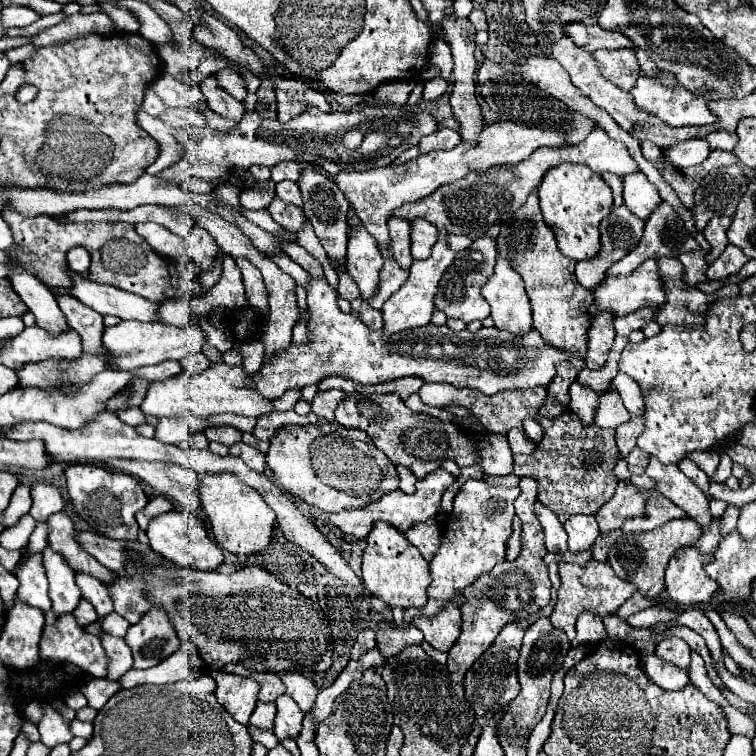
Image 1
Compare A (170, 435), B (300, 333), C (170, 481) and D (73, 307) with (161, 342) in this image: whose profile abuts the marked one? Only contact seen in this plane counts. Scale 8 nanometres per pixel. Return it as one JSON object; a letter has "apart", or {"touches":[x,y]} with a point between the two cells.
{"A":"apart","B":"apart","C":"apart","D":{"touches":[103,344]}}

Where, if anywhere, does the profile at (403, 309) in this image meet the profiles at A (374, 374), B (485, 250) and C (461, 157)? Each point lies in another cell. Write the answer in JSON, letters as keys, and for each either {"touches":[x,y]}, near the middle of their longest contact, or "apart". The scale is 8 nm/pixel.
{"A":{"touches":[420,326]},"B":{"touches":[439,281]},"C":{"touches":[396,290]}}

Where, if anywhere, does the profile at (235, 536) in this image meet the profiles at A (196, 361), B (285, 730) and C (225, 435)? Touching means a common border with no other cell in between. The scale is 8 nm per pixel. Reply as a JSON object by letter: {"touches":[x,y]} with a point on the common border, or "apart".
{"A":"apart","B":"apart","C":"apart"}

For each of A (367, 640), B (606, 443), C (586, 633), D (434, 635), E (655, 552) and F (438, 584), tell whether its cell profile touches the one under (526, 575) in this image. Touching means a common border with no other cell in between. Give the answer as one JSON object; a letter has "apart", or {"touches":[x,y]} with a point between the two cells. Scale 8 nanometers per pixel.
{"A":"apart","B":{"touches":[536,482]},"C":"apart","D":{"touches":[460,628]},"E":"apart","F":{"touches":[476,579]}}

